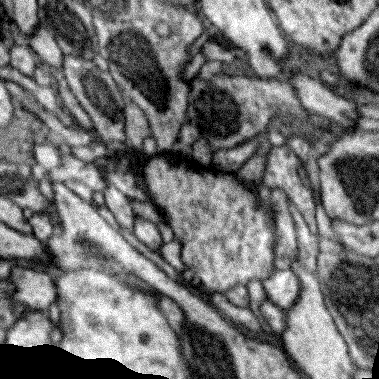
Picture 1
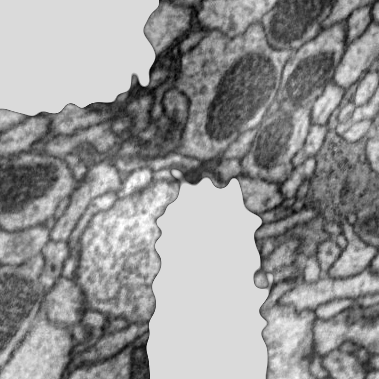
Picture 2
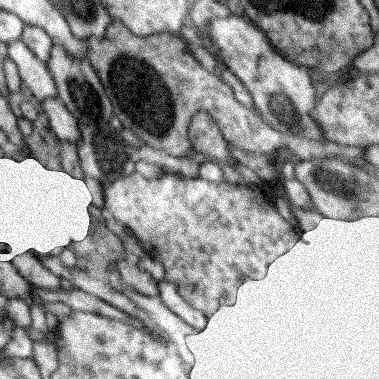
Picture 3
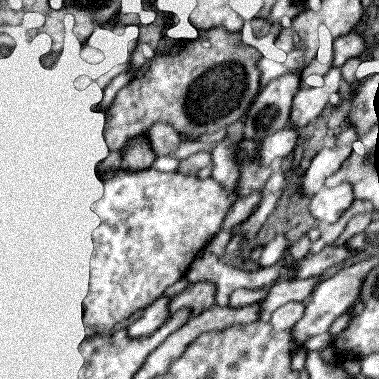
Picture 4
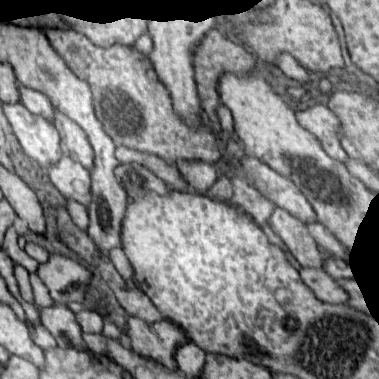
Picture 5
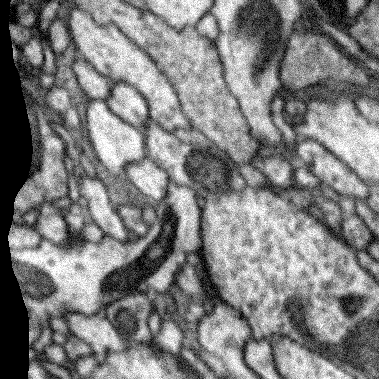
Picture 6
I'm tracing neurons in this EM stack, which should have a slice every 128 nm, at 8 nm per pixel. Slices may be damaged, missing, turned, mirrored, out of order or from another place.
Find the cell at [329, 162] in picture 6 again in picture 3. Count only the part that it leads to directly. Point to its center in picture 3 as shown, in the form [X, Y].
[346, 197]

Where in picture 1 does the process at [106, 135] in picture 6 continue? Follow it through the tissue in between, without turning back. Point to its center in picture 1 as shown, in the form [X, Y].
[20, 6]

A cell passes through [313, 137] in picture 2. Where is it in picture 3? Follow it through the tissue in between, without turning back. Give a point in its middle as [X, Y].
[71, 168]

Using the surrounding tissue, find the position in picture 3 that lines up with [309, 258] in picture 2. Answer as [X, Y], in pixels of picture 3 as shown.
[67, 262]

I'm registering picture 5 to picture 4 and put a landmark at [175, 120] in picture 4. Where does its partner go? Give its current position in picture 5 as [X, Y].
[159, 146]

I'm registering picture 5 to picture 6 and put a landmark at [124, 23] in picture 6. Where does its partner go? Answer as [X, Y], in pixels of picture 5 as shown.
[48, 36]

